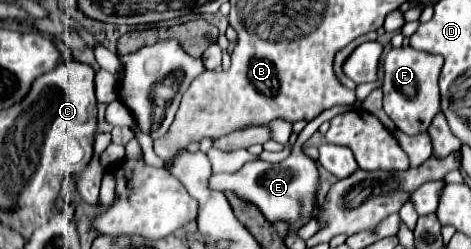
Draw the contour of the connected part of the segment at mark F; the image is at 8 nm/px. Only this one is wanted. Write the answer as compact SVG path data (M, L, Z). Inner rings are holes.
M413 46L391 48L383 62L383 108L387 116L395 122L395 126L405 132L407 136L415 136L427 132L429 124L437 116L439 102L439 74L443 68L443 58L415 50Z

